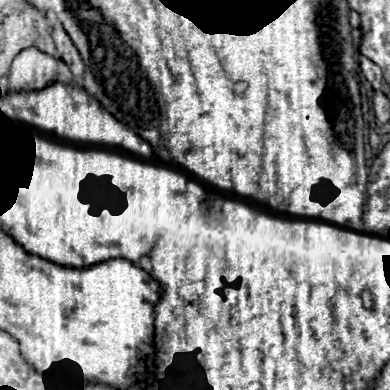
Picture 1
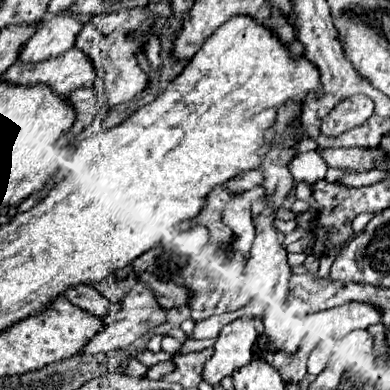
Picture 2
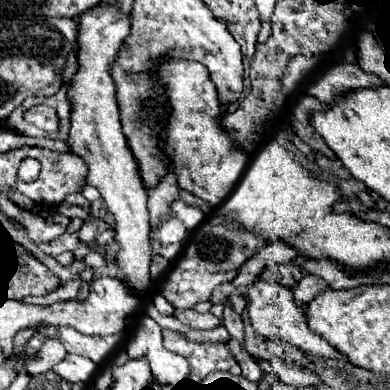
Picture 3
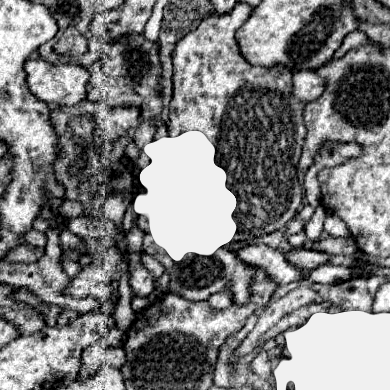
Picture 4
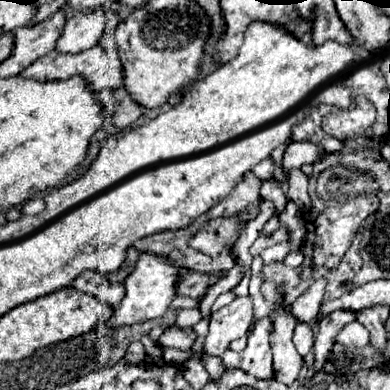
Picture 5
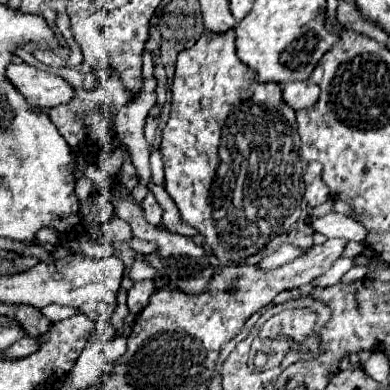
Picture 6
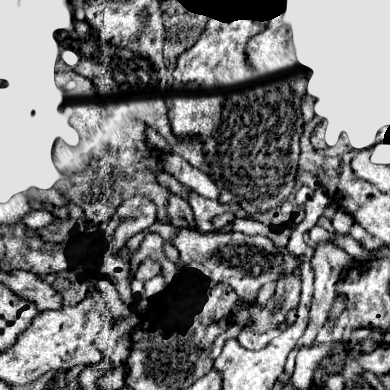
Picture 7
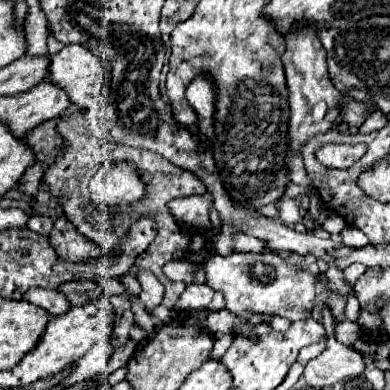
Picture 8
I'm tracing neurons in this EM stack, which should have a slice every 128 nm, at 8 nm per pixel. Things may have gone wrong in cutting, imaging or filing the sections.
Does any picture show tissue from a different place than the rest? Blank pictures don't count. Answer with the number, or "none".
1

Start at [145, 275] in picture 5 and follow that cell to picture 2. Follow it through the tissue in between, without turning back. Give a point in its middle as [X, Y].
[136, 314]

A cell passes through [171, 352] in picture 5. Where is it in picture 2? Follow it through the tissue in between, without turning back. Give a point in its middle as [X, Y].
[148, 358]

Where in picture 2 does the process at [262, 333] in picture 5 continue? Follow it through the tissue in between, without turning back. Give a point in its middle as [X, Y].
[258, 385]

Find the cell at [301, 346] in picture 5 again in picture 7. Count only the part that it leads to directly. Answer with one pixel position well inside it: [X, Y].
[383, 360]

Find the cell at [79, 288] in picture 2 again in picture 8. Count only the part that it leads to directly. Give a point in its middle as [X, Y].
[52, 300]

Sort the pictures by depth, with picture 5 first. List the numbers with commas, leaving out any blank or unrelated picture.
5, 2, 3, 8, 7, 4, 6

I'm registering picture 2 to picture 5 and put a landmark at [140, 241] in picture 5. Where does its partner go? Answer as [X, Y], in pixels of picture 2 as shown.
[152, 256]

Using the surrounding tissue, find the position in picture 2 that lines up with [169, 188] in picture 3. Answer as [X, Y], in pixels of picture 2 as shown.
[224, 177]

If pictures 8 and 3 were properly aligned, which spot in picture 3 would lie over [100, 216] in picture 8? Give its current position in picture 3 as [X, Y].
[277, 207]

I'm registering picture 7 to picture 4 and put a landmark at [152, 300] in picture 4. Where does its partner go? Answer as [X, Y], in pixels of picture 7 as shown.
[154, 284]

